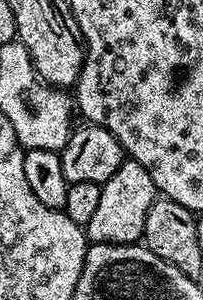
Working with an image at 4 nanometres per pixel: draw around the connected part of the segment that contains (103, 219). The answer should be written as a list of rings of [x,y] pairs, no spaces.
[[[123,160],[122,166],[104,182],[100,191],[100,204],[92,214],[92,219],[84,226],[84,232],[91,242],[100,245],[132,245],[142,241],[144,219],[156,199],[152,175],[140,163]]]

